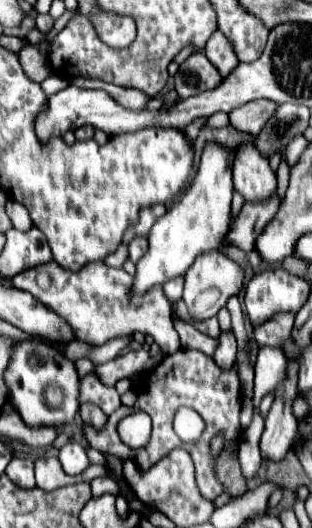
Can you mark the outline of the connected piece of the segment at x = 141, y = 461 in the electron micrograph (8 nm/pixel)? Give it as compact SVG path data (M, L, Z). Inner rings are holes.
M181 349L169 357L163 359L163 363L153 369L153 373L147 377L147 383L141 387L137 403L133 407L125 407L121 405L109 419L107 425L103 429L93 429L91 425L83 425L83 437L89 441L89 445L97 451L107 451L113 455L119 455L123 459L133 459L143 471L147 471L153 463L157 463L159 459L163 459L169 451L173 449L185 449L195 465L195 477L197 477L197 489L199 493L213 501L215 497L221 495L223 487L221 483L215 479L213 473L213 463L215 459L209 457L209 441L219 433L225 431L225 445L233 445L237 441L237 429L239 429L239 411L241 411L241 389L239 389L239 377L237 377L237 367L233 367L231 371L223 371L215 365L215 361L211 357L207 357L201 351L191 351L191 349ZM179 407L191 407L195 409L201 419L205 421L205 431L201 435L201 439L197 443L185 443L181 441L175 431L173 431L173 417L175 411ZM135 411L147 411L151 421L153 421L153 431L151 431L151 439L145 447L141 449L131 449L127 447L117 433L117 423L119 419L123 419L129 413Z

